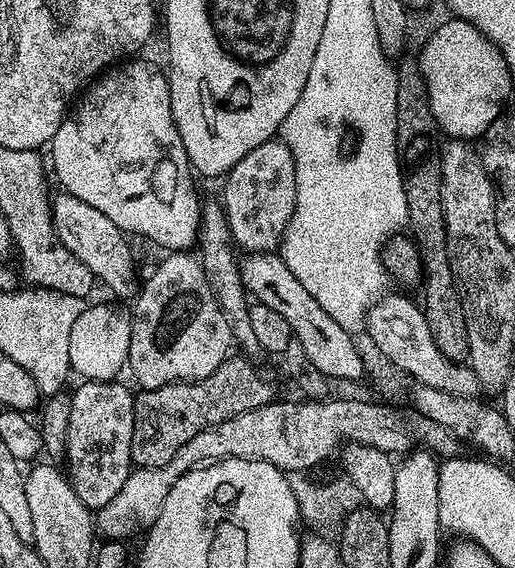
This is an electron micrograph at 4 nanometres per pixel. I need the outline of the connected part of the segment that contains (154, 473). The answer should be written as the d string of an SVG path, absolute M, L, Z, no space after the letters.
M274 400L259 408L251 408L251 412L239 412L239 416L223 420L223 424L203 428L203 432L187 440L187 444L183 444L183 448L179 448L179 452L175 452L167 464L155 468L142 466L130 469L127 480L123 480L123 488L119 488L108 504L96 511L96 529L100 533L102 530L106 539L129 540L140 526L148 528L153 525L163 508L163 500L167 500L167 492L175 488L175 480L179 480L179 476L188 470L198 469L202 464L219 462L222 458L259 460L286 472L298 472L324 454L333 458L329 449L346 440L363 446L374 446L376 450L390 455L408 444L409 434L434 455L453 456L458 453L458 439L446 426L435 424L435 420L416 412L410 413L408 422L397 412L388 406L376 407L372 402L366 405L350 402L300 406L296 400Z

